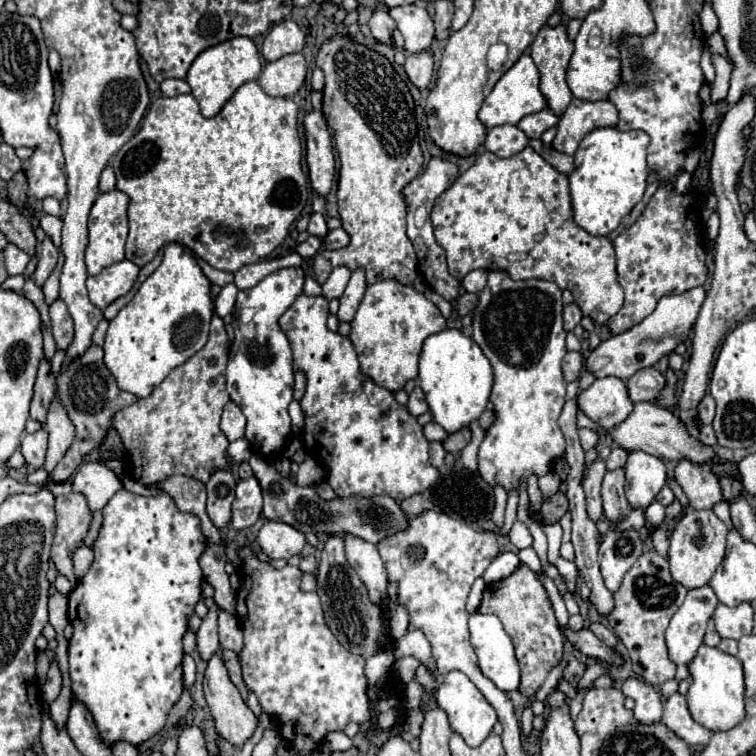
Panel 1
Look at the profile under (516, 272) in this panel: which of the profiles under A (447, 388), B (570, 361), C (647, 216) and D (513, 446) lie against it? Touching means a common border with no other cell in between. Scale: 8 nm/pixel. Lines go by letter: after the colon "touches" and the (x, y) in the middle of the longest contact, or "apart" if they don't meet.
A: apart
B: apart
C: touches (617, 281)
D: touches (527, 278)

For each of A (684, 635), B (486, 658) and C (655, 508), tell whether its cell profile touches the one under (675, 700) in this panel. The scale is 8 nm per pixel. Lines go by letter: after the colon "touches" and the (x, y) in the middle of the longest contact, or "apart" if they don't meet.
A: apart
B: apart
C: apart

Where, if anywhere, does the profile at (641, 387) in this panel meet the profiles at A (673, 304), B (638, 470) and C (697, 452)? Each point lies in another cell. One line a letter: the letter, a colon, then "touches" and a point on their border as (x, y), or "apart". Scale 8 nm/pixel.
A: touches (638, 370)
B: apart
C: touches (645, 401)

